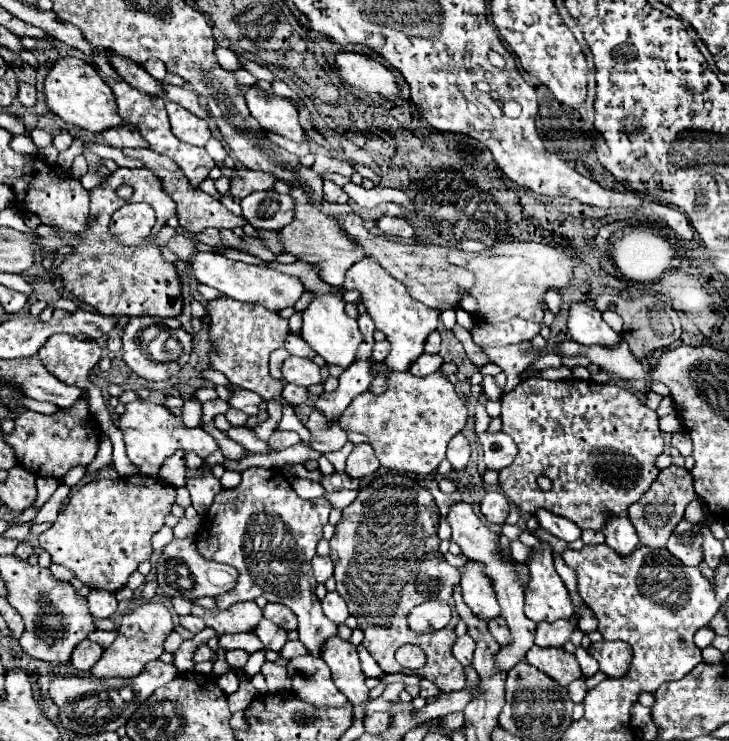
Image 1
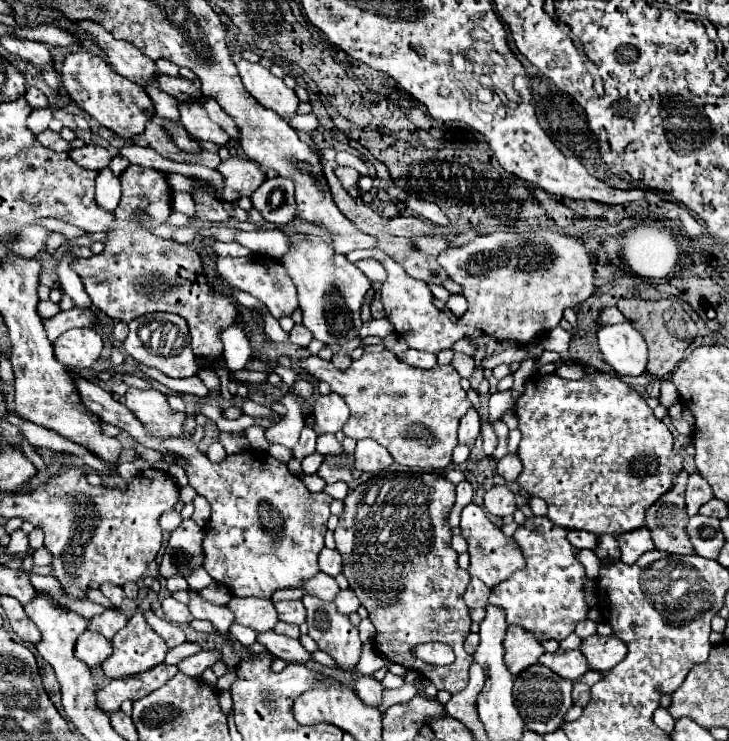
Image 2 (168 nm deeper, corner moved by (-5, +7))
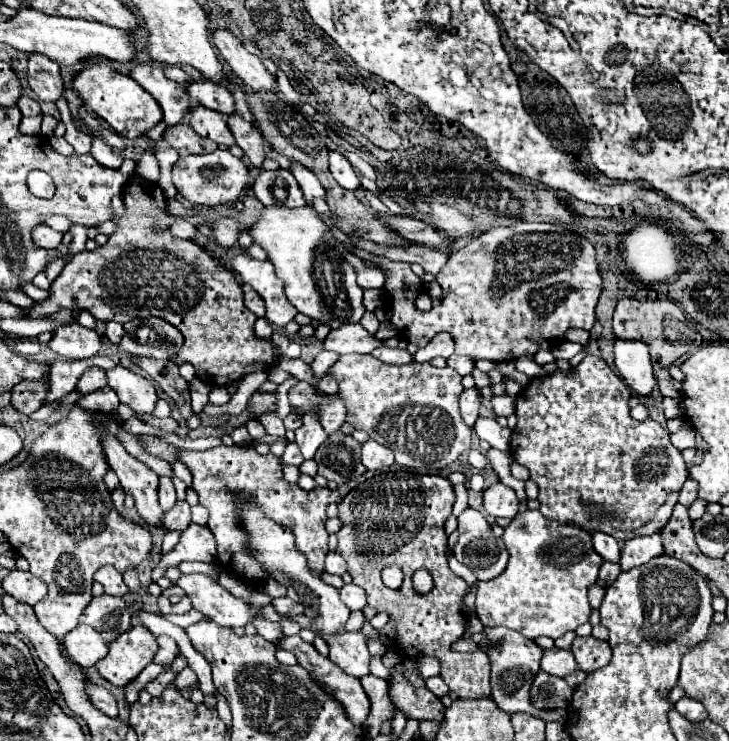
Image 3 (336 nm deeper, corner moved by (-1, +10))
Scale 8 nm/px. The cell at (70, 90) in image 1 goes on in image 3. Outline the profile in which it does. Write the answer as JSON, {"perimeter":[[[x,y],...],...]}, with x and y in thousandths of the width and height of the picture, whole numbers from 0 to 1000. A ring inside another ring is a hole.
{"perimeter":[[[129,86],[112,94],[102,105],[99,116],[110,127],[115,140],[126,146],[137,159],[143,159],[170,186],[189,186],[222,162],[222,146],[217,143],[217,138],[211,138],[211,132],[200,121],[195,121],[187,108],[154,94],[148,86]]]}

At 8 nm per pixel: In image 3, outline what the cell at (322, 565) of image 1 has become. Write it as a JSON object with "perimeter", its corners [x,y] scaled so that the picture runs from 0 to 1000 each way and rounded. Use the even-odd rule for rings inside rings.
{"perimeter":[[[453,745],[453,748],[447,750],[447,772],[450,772],[450,775],[464,775],[464,777],[469,777],[469,775],[475,772],[475,758],[472,758],[472,753],[469,753],[466,748],[461,748],[461,745]]]}

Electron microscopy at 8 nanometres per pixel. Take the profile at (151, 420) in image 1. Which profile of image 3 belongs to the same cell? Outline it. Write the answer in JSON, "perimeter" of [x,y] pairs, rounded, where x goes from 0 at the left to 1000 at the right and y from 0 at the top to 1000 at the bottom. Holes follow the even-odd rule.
{"perimeter":[[[159,494],[145,499],[148,521],[162,532],[165,543],[176,545],[187,559],[206,559],[217,543],[214,524],[206,513],[189,507],[187,502]]]}

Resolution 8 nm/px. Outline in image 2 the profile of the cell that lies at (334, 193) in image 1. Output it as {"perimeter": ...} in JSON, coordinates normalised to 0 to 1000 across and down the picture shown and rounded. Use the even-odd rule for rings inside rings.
{"perimeter":[[[461,225],[461,239],[466,242],[469,252],[483,263],[483,266],[491,266],[491,239],[494,233],[488,228],[480,228],[480,225]]]}

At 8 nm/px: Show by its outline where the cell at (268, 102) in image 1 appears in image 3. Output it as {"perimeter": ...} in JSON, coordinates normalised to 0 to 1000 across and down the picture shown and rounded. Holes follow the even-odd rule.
{"perimeter":[[[296,38],[291,46],[294,65],[305,73],[305,78],[313,84],[318,97],[346,121],[365,121],[373,127],[381,127],[379,105],[362,92],[359,81],[343,70],[335,67],[332,57],[310,38]]]}

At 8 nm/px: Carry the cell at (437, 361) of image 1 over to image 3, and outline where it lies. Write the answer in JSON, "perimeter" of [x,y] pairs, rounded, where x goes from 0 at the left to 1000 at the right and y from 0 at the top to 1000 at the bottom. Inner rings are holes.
{"perimeter":[[[521,467],[519,472],[510,475],[510,480],[529,489],[529,491],[560,491],[560,489],[565,489],[565,478],[560,472],[546,472],[546,470],[532,470],[532,467]]]}

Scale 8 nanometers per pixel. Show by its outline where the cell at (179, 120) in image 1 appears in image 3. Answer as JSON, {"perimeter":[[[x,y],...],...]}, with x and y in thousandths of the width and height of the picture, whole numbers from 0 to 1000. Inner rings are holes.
{"perimeter":[[[269,143],[261,151],[261,170],[280,186],[294,189],[296,194],[310,194],[318,197],[321,194],[321,184],[310,167],[310,157],[299,154],[288,146],[280,143]]]}

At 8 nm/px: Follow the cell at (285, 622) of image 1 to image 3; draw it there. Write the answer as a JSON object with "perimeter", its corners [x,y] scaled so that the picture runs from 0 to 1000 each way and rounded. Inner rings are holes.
{"perimeter":[[[390,804],[390,807],[376,807],[373,815],[376,815],[376,821],[379,821],[381,826],[387,826],[387,829],[414,829],[414,826],[417,826],[417,818],[409,815],[409,812],[401,812],[395,804]]]}

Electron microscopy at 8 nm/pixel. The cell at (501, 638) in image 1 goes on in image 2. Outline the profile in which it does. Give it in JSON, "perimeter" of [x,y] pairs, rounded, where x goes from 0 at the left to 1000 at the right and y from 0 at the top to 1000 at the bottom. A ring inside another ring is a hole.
{"perimeter":[[[700,843],[691,860],[691,892],[702,911],[711,911],[716,903],[727,900],[746,881],[741,865],[713,843]]]}

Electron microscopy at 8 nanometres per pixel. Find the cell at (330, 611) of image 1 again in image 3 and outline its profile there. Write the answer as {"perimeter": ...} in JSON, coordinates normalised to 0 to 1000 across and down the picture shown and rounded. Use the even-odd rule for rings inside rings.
{"perimeter":[[[472,788],[472,794],[466,796],[466,807],[480,823],[497,823],[502,818],[502,799],[488,788]]]}

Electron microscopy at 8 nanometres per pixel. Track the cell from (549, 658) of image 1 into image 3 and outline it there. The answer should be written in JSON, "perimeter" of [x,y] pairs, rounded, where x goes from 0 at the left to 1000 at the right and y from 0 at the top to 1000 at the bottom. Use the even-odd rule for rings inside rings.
{"perimeter":[[[765,874],[746,877],[741,899],[743,899],[746,907],[768,912],[768,915],[774,915],[776,910],[782,910],[782,907],[787,907],[793,901],[785,880],[782,877],[765,877]]]}

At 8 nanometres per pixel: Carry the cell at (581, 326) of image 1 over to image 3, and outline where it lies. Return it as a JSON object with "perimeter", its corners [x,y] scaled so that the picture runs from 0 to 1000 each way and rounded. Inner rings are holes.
{"perimeter":[[[842,459],[842,478],[845,478],[845,497],[856,510],[856,516],[875,534],[892,534],[900,521],[900,513],[886,464]]]}

